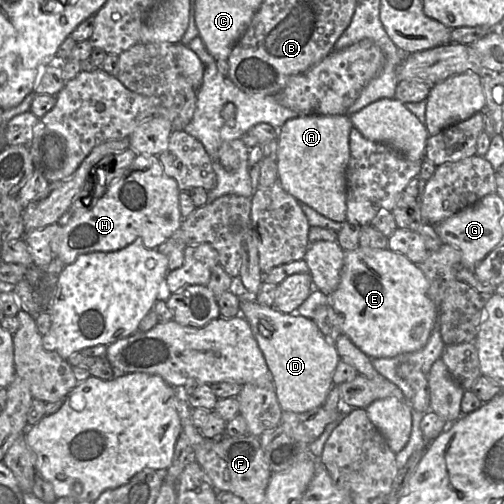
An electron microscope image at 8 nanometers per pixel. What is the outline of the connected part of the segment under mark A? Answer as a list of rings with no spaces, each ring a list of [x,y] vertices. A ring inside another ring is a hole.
[[[306,115],[289,119],[278,137],[278,182],[299,203],[306,204],[335,222],[346,221],[346,171],[350,159],[349,136],[353,128],[348,115]]]

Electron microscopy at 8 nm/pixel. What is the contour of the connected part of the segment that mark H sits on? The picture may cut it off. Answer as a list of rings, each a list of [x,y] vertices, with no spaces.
[[[137,155],[131,166],[111,183],[93,207],[76,209],[68,213],[61,223],[62,228],[51,242],[54,258],[60,259],[65,265],[70,265],[82,254],[118,251],[138,237],[142,238],[146,248],[156,249],[181,227],[183,217],[180,212],[179,194],[180,189],[176,180],[165,174],[156,155]]]

